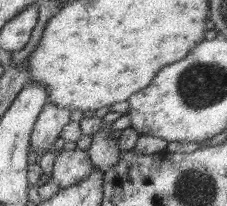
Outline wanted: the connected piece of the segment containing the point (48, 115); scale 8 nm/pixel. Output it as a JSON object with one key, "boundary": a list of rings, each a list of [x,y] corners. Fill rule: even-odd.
{"boundary":[[[48,101],[41,110],[30,135],[31,162],[42,157],[41,151],[51,151],[63,128],[71,121],[71,111]]]}

